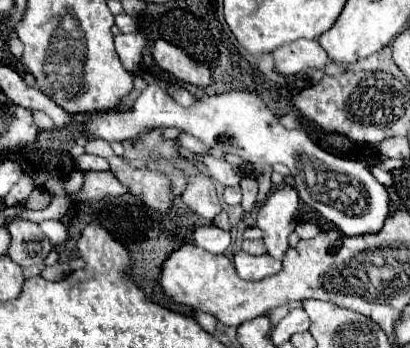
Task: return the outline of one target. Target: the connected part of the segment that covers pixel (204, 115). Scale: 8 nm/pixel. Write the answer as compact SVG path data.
M152 83L142 91L132 111L108 111L92 115L90 123L86 125L86 133L106 141L124 141L140 133L144 127L180 127L200 139L206 147L234 153L252 165L288 165L298 185L296 189L300 199L320 211L322 217L332 221L344 235L354 237L378 233L390 215L388 191L374 179L362 161L334 157L312 143L304 129L282 127L274 113L254 93L228 91L220 95L204 95L196 105L186 109L166 95L160 85Z

